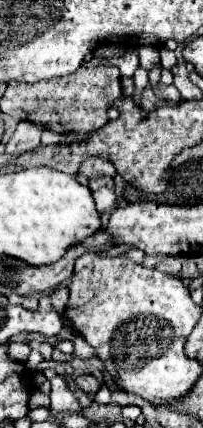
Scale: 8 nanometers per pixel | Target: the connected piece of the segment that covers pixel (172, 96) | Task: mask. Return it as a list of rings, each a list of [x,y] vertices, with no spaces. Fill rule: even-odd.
[[[151,84],[151,88],[153,88],[153,92],[155,92],[155,96],[157,98],[161,98],[161,100],[167,100],[169,104],[177,104],[179,100],[181,100],[181,96],[179,96],[179,92],[177,92],[177,88],[171,84],[171,86],[165,86],[165,84]]]

